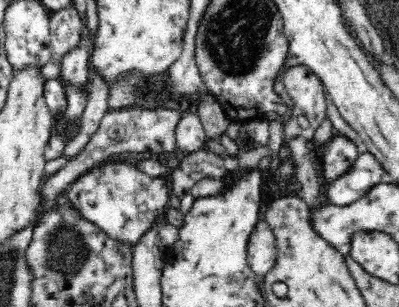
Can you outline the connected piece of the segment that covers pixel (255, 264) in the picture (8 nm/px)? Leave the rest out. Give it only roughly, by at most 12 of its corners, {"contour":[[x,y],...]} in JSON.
{"contour":[[259,220],[247,245],[256,275],[266,275],[277,258],[275,237]]}

